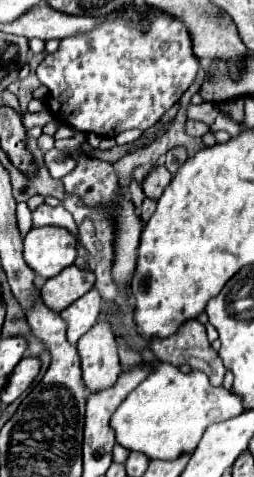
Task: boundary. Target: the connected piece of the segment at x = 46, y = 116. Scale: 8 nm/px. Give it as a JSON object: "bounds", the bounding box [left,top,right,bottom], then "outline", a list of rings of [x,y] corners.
{"bounds":[22,109,53,130],"outline":[[[44,109],[36,113],[27,112],[22,116],[23,125],[27,130],[35,126],[44,127],[53,119],[53,114],[51,114],[51,112],[49,113],[48,109]]]}

